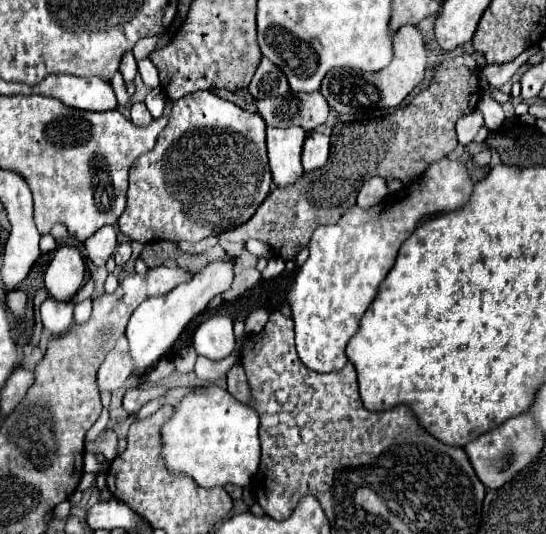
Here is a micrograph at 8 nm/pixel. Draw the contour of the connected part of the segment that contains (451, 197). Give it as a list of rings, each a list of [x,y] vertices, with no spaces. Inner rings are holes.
[[[441,158],[439,162],[433,162],[419,180],[413,184],[405,186],[399,192],[389,194],[383,202],[379,202],[373,208],[361,210],[355,206],[353,210],[347,210],[343,218],[337,224],[329,226],[319,226],[309,242],[309,258],[301,266],[299,274],[289,286],[287,292],[287,304],[291,306],[293,320],[295,320],[295,344],[297,344],[297,354],[301,362],[315,372],[335,372],[341,370],[348,359],[345,356],[347,340],[357,332],[359,320],[365,314],[365,310],[373,304],[379,292],[379,282],[385,280],[389,270],[395,264],[397,252],[401,244],[413,234],[417,224],[427,216],[435,214],[445,214],[445,212],[455,212],[463,208],[471,194],[473,194],[475,182],[471,180],[471,174],[467,166],[461,160],[451,160],[451,158]]]

